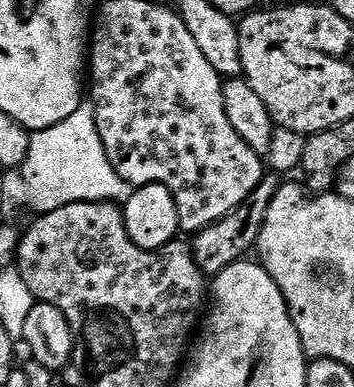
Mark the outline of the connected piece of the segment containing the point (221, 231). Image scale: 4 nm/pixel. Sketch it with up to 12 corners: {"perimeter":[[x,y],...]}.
{"perimeter":[[264,174],[236,211],[194,232],[189,246],[204,275],[256,250],[280,182]]}

